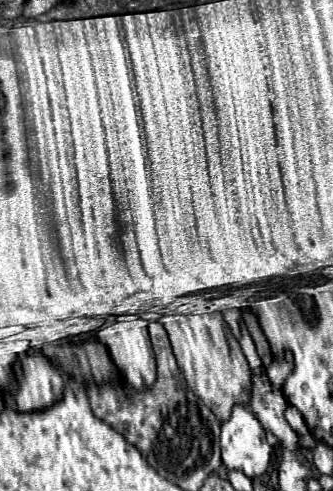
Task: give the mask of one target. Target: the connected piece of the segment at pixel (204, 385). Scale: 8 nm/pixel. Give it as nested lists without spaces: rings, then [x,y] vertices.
[[[221,312],[203,316],[161,316],[159,322],[169,334],[177,366],[187,386],[203,400],[203,404],[217,416],[219,422],[225,422],[231,416],[231,408],[235,404],[249,404],[251,368]]]

